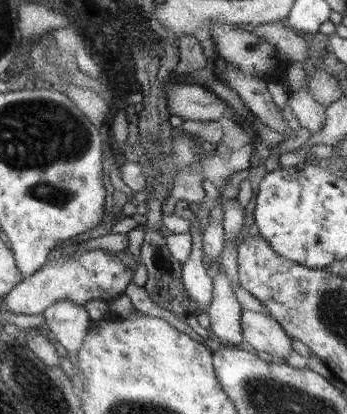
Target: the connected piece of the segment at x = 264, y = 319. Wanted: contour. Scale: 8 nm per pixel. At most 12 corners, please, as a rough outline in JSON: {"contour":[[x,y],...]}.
{"contour":[[242,309],[243,346],[279,362],[290,336],[271,315]]}

